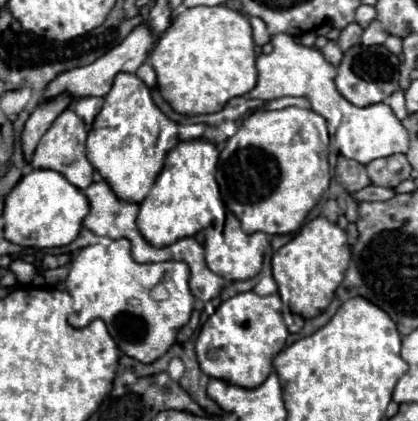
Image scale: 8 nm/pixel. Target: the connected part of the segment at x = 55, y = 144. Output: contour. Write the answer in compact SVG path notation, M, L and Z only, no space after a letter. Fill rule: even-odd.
M64 109L56 117L52 127L44 133L44 137L40 139L40 143L34 151L32 167L34 169L54 169L54 171L62 173L74 187L78 187L82 191L92 183L94 167L86 159L86 125L72 109Z

